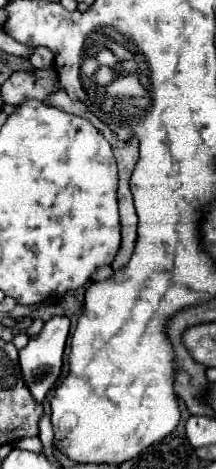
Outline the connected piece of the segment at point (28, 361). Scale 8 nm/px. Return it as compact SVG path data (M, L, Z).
M52 317L46 321L38 337L32 337L28 345L20 349L20 367L24 381L36 401L44 401L46 393L52 389L60 375L68 331L68 317Z

